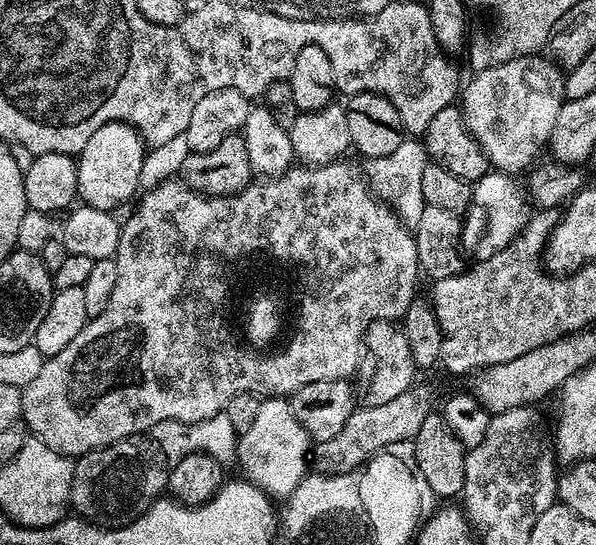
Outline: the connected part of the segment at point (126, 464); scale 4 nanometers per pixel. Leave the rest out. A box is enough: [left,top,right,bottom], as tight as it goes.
[70,436,170,528]

